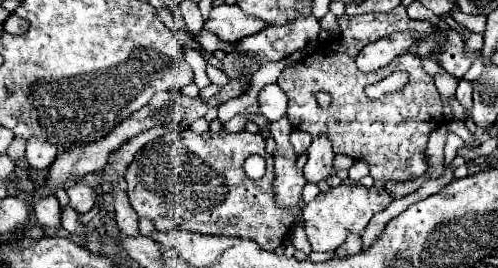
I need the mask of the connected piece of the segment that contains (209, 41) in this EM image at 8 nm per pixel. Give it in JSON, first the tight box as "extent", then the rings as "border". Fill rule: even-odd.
{"extent":[196,29,233,53],"border":[[[202,29],[199,35],[196,37],[196,41],[200,44],[203,50],[209,53],[214,53],[216,50],[222,50],[224,52],[233,52],[233,45],[221,41],[213,33]]]}

